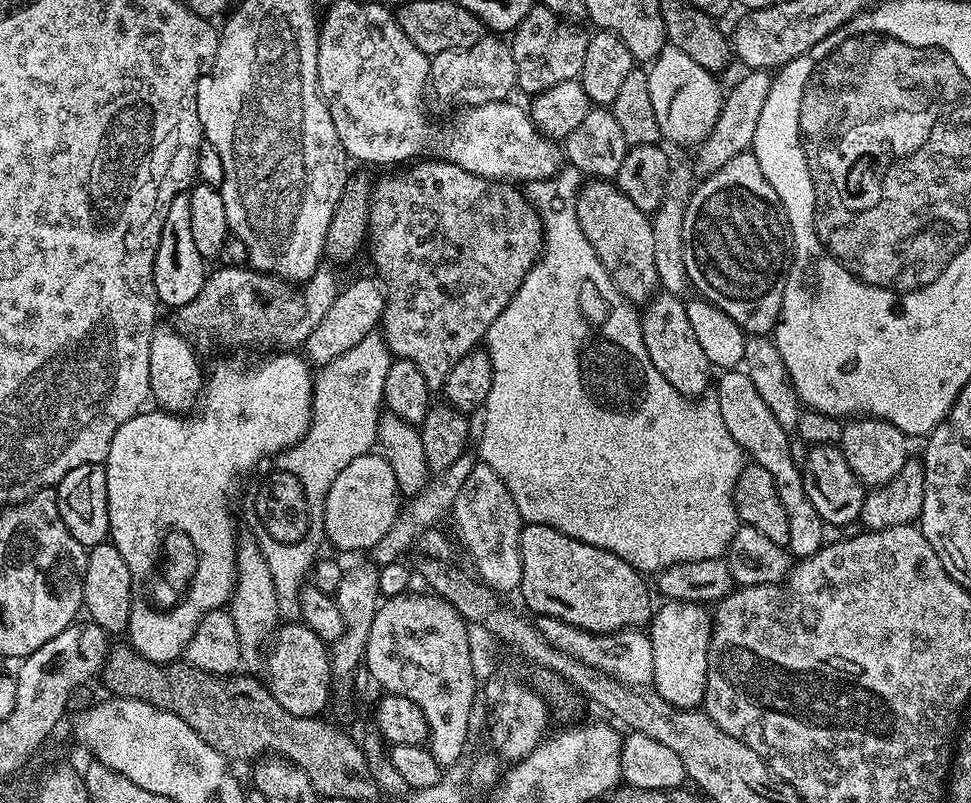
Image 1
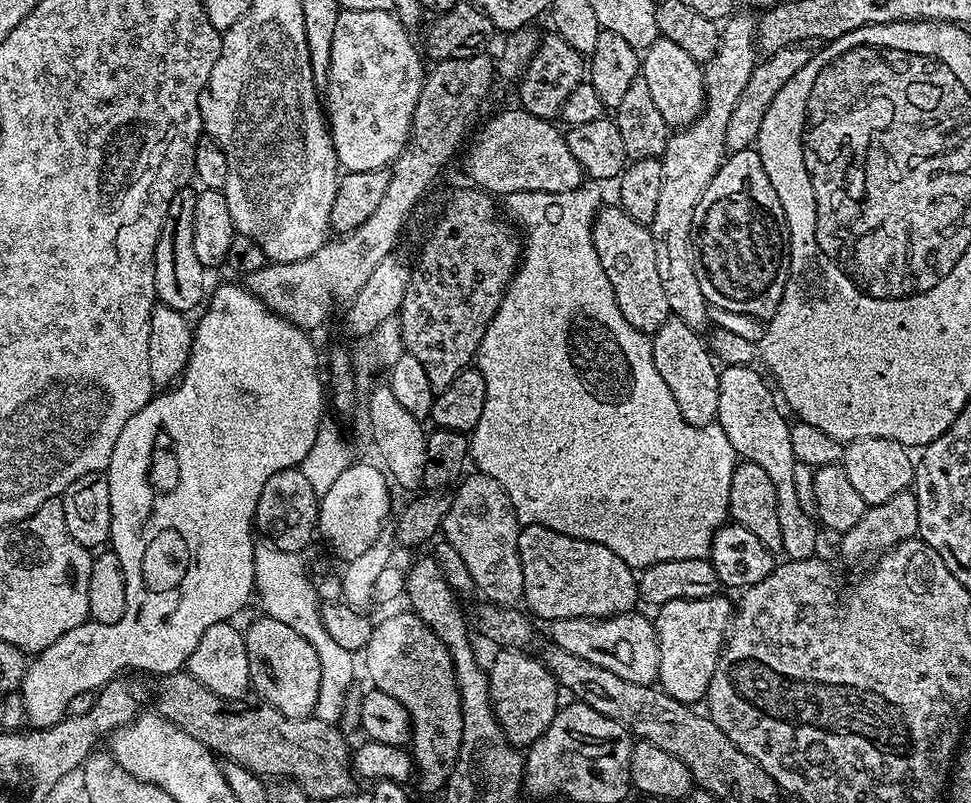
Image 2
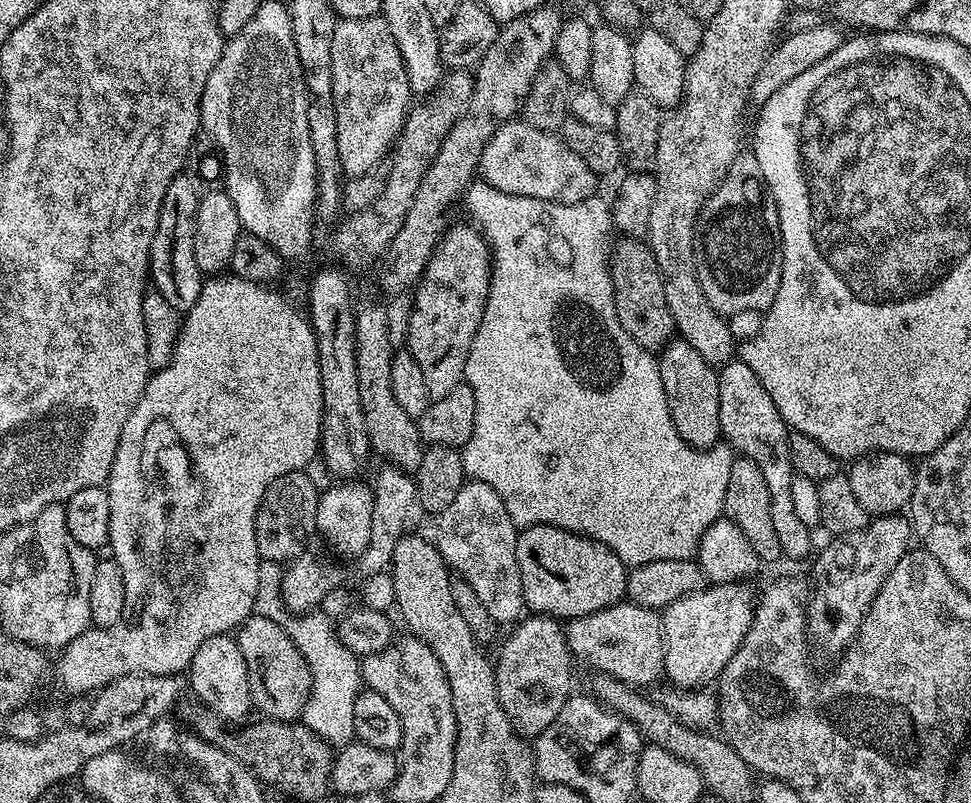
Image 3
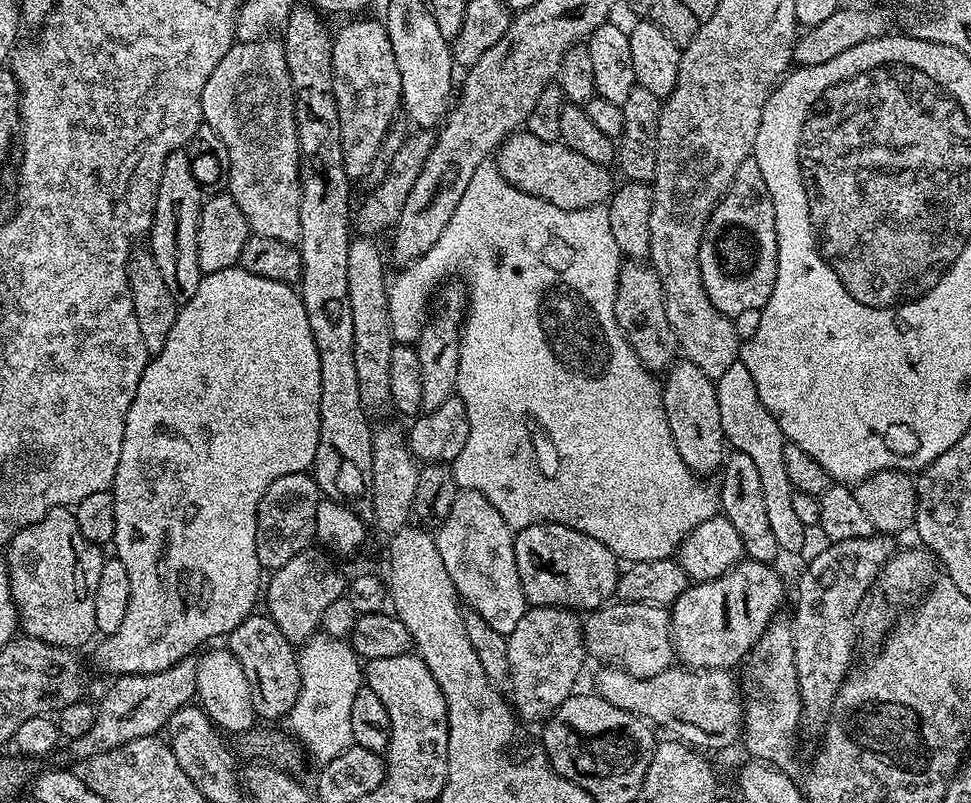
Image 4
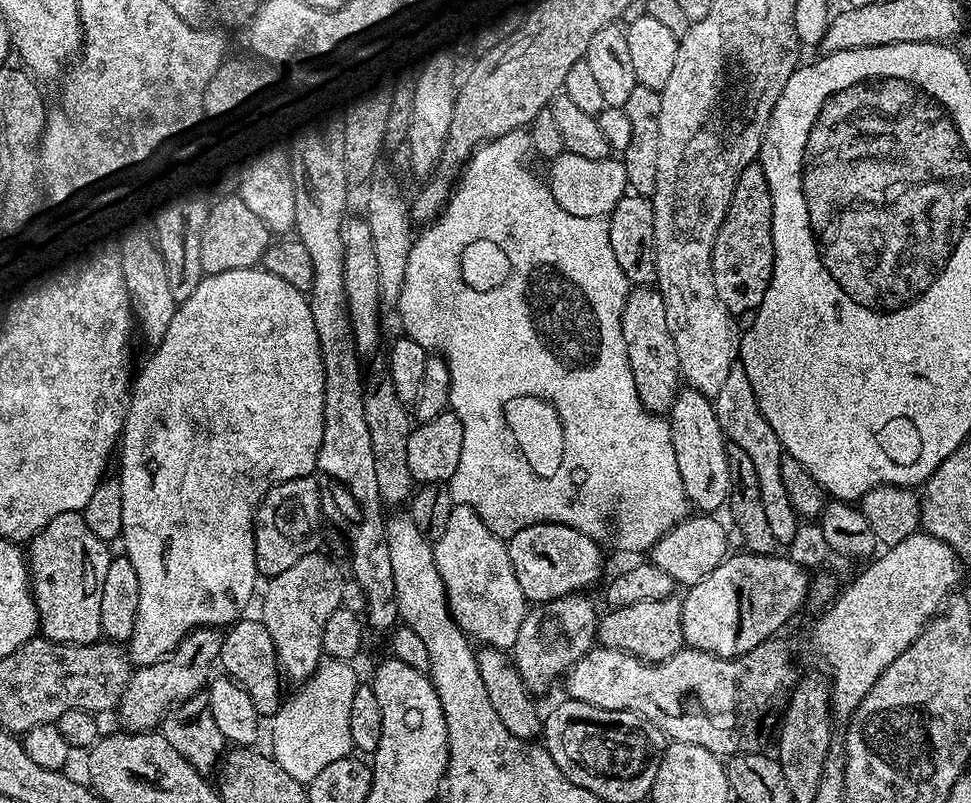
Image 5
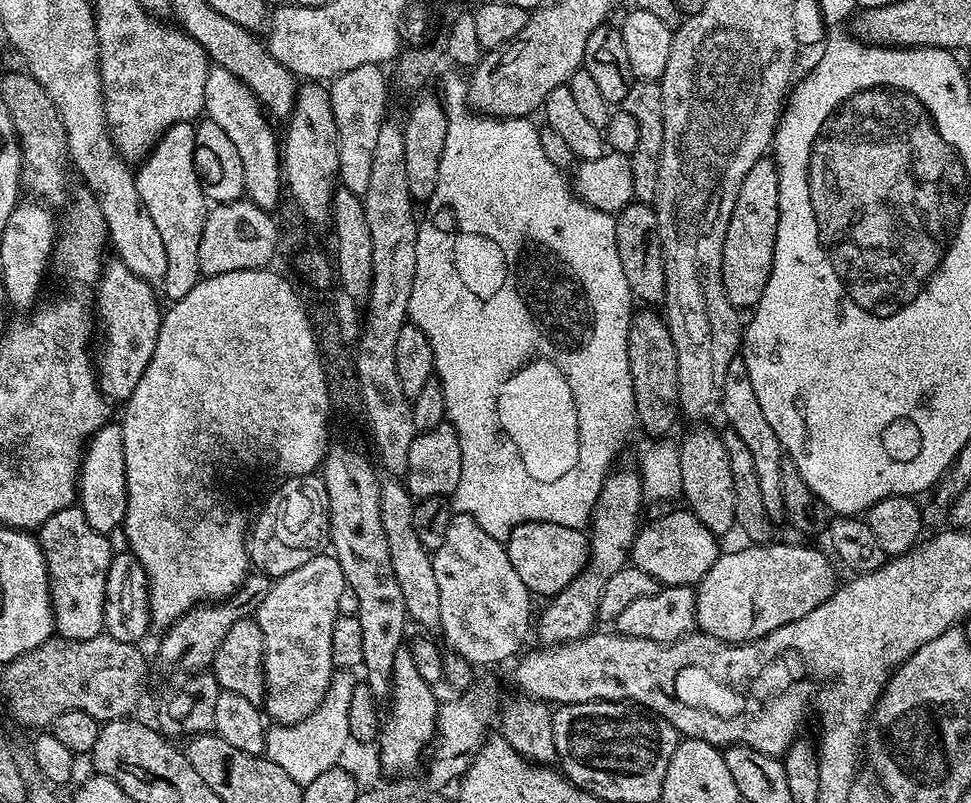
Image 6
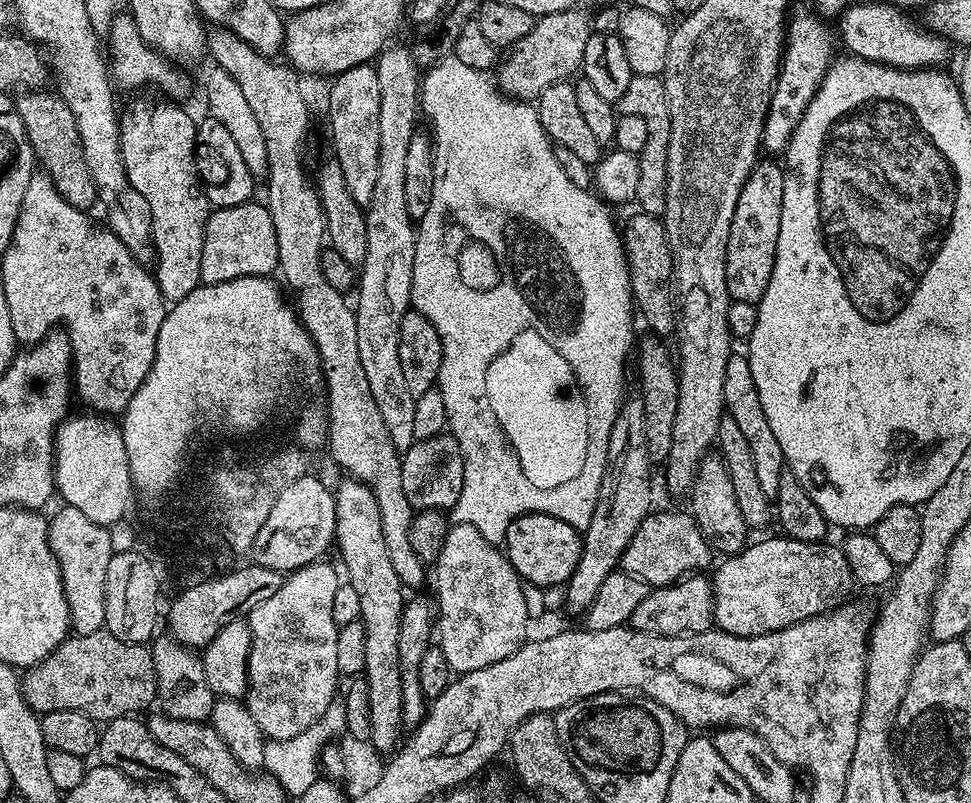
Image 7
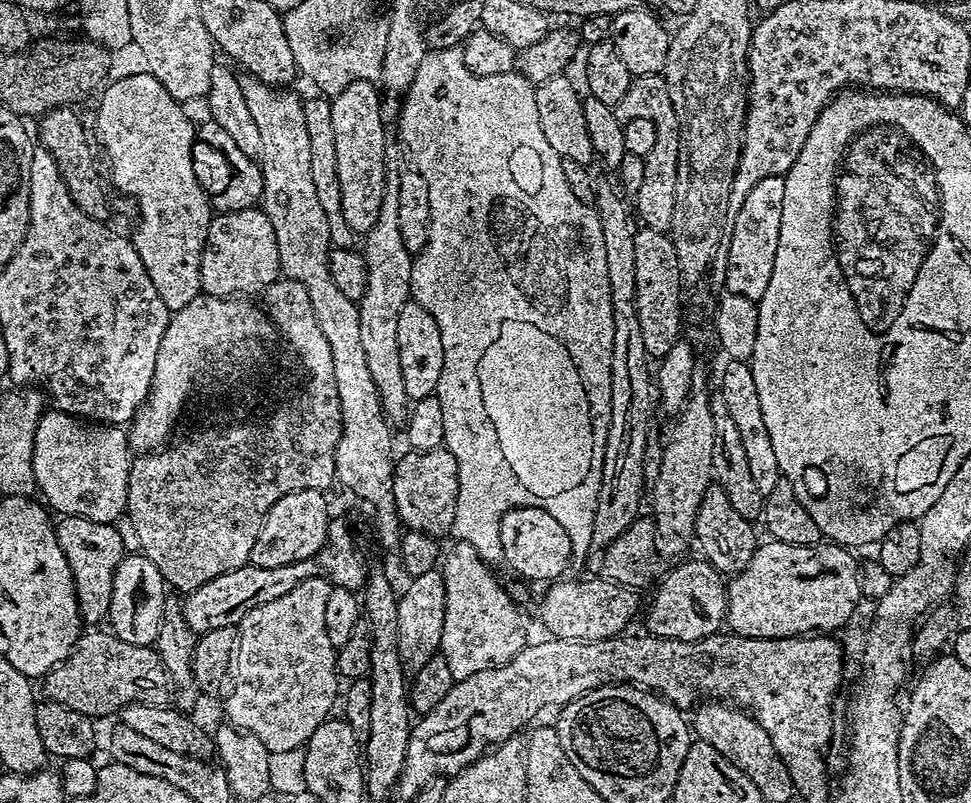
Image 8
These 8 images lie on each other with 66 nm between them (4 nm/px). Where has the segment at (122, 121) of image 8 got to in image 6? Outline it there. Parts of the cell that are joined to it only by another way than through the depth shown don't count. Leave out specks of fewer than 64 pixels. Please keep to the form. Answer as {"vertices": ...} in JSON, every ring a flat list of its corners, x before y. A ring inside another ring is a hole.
{"vertices":[[191,123,170,125,139,168,135,177,140,197,150,218,154,218,154,226,158,226,158,234,162,234,162,246,166,246,166,274,162,287,169,301,175,302,186,298,186,294,190,294,190,290,194,290,196,283,202,279,198,246,202,242,204,219,210,211,198,171,195,127]]}

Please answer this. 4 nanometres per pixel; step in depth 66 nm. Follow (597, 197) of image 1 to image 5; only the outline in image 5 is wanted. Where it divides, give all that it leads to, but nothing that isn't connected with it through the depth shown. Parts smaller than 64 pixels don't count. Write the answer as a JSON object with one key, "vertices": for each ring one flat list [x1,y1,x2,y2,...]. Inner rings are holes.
{"vertices":[[636,286,629,291,622,310,622,338,626,342,626,354,630,358,630,370,634,374,642,406,647,412,671,413,682,377,674,338,670,334,670,326,666,326,666,302,659,288]]}

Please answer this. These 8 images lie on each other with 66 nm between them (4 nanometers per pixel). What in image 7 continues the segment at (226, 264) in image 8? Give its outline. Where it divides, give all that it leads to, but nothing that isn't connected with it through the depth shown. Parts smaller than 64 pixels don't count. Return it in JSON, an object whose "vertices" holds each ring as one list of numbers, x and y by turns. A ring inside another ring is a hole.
{"vertices":[[249,202,209,211,202,242,200,278,205,284,230,282,247,276,271,277,279,269,278,238,263,203]]}

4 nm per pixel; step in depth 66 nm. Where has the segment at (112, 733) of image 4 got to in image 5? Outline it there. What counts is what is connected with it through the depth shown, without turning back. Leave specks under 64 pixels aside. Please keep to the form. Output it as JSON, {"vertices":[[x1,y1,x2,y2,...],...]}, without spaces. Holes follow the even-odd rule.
{"vertices":[[196,628,184,636,180,645,163,660,137,667,120,695,119,727,129,732,153,731,173,704,193,696,209,683,208,671,217,667,223,641,220,628]]}

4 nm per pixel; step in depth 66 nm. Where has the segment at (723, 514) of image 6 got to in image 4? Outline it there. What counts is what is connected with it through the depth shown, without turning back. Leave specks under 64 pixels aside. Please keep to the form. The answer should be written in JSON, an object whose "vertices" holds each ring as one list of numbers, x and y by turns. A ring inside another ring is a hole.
{"vertices":[[680,358,667,369,662,380,662,391,666,422,670,426,674,446,678,454,682,454,682,462,686,462,686,466,694,473,715,473,723,465,726,455,726,441,722,418,718,414,715,383,706,374,702,374,702,370,694,366,694,362]]}

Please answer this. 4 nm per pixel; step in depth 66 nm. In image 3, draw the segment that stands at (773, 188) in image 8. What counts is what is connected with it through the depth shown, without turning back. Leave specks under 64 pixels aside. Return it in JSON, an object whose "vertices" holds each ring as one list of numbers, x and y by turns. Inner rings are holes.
{"vertices":[[751,150,734,158,726,178,710,194,696,221,696,273,702,294,725,317,739,312,763,314,774,302,782,278,782,242,778,210]]}

